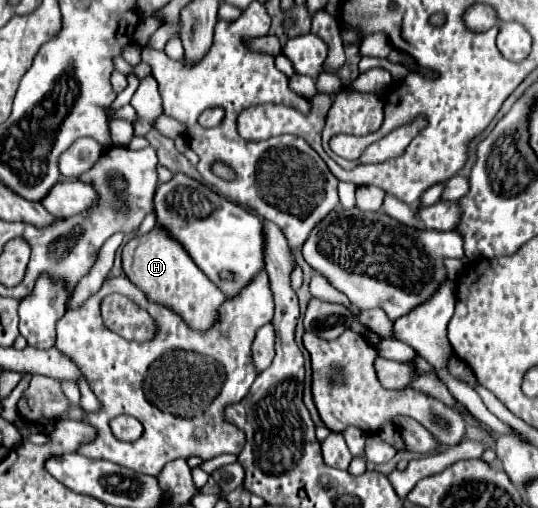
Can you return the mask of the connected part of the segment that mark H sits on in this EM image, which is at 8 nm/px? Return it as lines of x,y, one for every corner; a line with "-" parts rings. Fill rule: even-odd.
159,226
143,238
131,238
123,248
123,270
127,278
147,296
147,300
175,312
189,328
209,330
219,322
219,306
227,296
209,278
197,270
181,244
173,242

